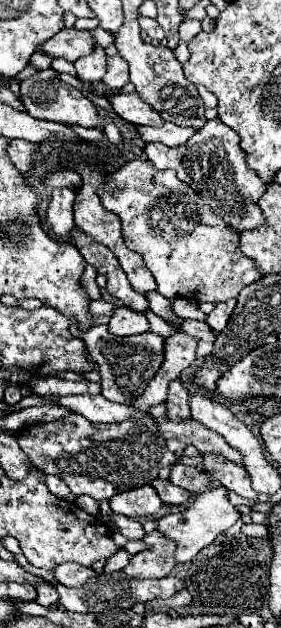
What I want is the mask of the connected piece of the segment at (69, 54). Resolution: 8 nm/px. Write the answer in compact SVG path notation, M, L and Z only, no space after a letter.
M61 29L51 39L41 43L37 49L39 53L45 53L53 59L63 57L67 61L75 61L83 55L89 55L95 47L95 39L87 31L79 29Z

